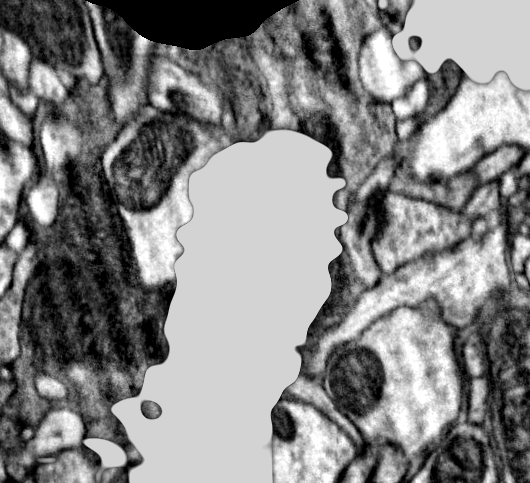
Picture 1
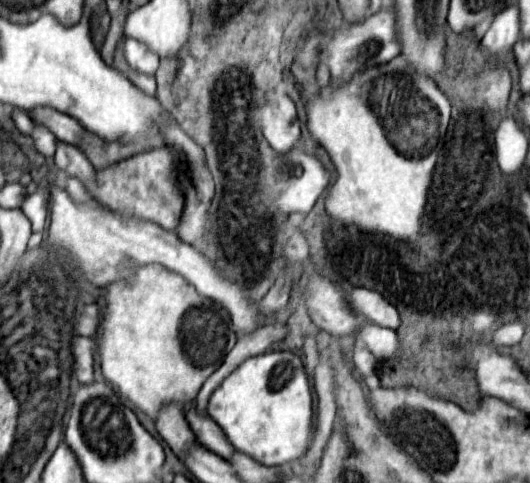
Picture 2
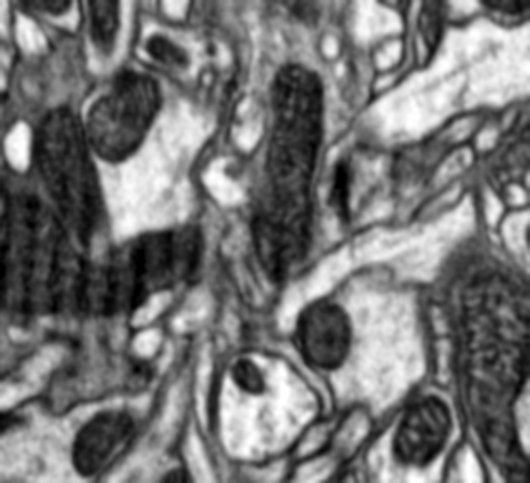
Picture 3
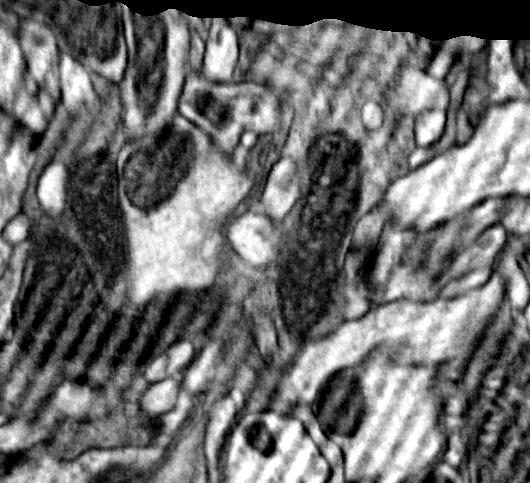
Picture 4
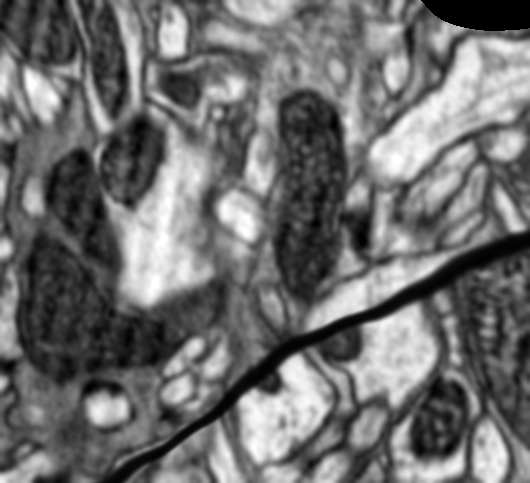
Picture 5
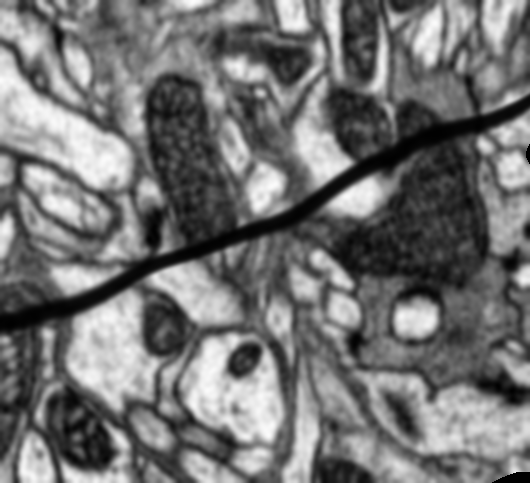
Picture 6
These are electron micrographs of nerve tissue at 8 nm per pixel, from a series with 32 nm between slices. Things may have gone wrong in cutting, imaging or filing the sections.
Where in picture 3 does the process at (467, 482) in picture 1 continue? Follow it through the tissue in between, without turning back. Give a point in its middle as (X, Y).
(409, 457)

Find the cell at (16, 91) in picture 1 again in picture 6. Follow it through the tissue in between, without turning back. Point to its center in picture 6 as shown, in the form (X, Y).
(460, 66)

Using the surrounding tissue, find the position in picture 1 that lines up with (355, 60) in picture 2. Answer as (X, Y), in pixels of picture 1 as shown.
(196, 110)

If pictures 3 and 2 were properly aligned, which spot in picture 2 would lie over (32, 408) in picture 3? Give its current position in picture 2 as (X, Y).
(497, 408)

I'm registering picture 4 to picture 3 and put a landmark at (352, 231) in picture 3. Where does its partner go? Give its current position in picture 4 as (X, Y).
(378, 302)

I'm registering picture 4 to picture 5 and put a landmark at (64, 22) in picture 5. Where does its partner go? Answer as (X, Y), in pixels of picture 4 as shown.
(113, 24)

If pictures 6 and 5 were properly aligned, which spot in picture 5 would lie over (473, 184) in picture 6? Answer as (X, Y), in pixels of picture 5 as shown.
(22, 289)

